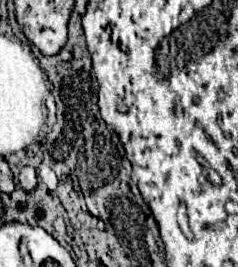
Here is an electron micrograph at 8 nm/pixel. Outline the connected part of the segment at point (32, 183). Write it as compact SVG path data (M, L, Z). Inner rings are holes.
M25 166L25 168L19 172L17 178L19 178L21 188L27 190L27 192L37 186L37 172L35 172L35 168L31 168L31 166Z

